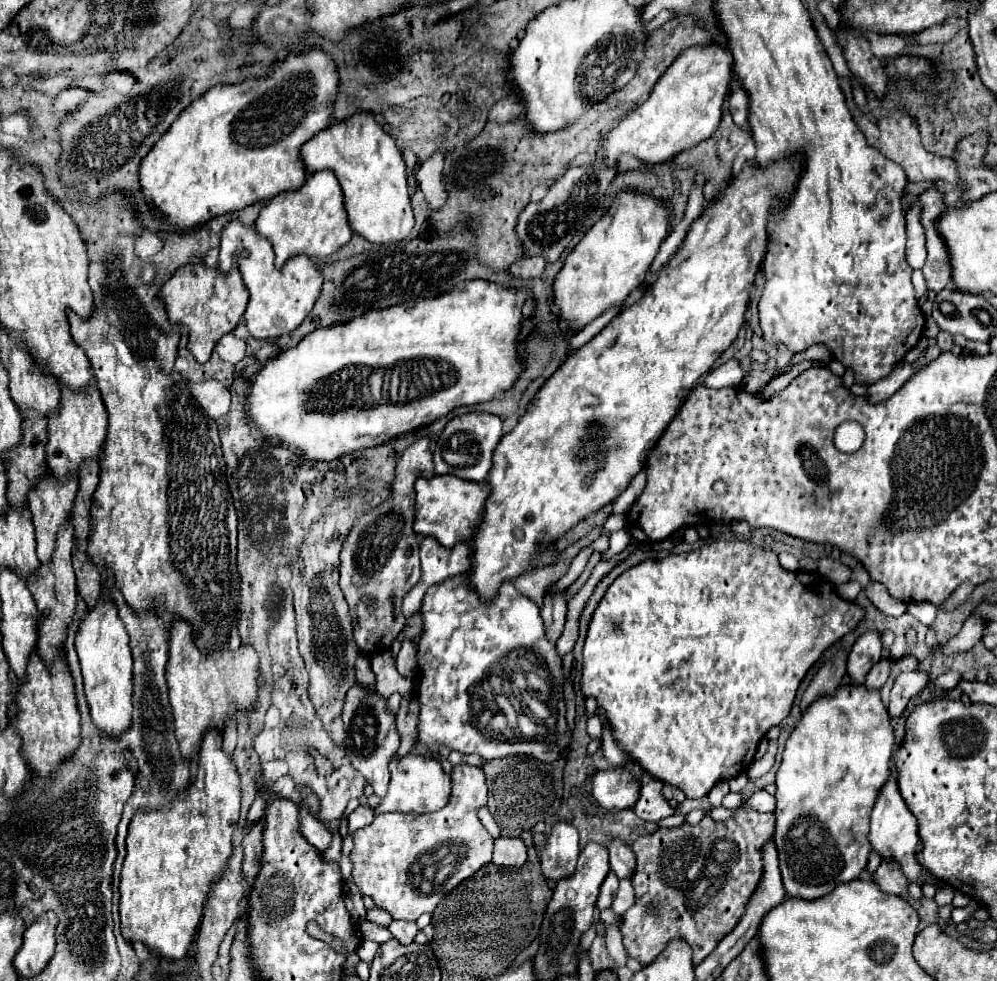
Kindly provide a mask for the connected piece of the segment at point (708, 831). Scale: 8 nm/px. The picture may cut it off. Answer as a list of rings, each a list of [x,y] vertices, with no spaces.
[[[737,805],[735,815],[727,821],[715,821],[711,817],[703,817],[697,825],[681,825],[681,827],[661,827],[653,833],[639,837],[631,847],[637,855],[637,869],[631,877],[635,889],[635,905],[621,917],[621,933],[627,955],[647,965],[657,959],[657,955],[667,947],[667,943],[675,937],[685,937],[685,941],[693,949],[695,965],[699,965],[717,945],[729,935],[739,919],[759,879],[763,877],[763,843],[775,833],[775,815],[759,813],[755,809],[745,809]]]

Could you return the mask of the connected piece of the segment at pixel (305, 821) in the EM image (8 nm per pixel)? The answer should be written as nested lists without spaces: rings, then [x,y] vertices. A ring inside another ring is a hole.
[[[309,813],[301,815],[299,823],[301,823],[301,833],[305,835],[305,839],[313,847],[317,847],[319,851],[323,851],[323,849],[327,849],[331,845],[331,831],[327,829],[327,825],[323,825],[321,821],[317,821]]]

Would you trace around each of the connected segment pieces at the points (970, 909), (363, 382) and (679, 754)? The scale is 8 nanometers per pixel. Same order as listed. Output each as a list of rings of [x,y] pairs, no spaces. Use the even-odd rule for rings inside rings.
[[[976,901],[971,902],[964,908],[955,908],[951,914],[951,920],[957,925],[970,918],[971,914],[980,908],[980,904]]]
[[[475,279],[475,281],[467,281],[467,283],[459,283],[455,289],[433,297],[433,299],[423,299],[419,301],[419,305],[395,305],[395,307],[387,307],[383,311],[369,311],[367,315],[353,319],[345,325],[335,325],[335,327],[327,327],[327,329],[315,329],[313,333],[309,333],[307,337],[303,337],[299,341],[297,347],[283,351],[281,355],[269,359],[265,363],[265,367],[255,375],[255,379],[251,381],[251,389],[247,395],[247,415],[249,419],[257,425],[257,429],[275,439],[275,443],[283,443],[285,447],[291,447],[305,459],[317,459],[317,461],[333,461],[337,457],[341,457],[343,453],[351,453],[351,451],[359,451],[359,449],[367,449],[367,447],[375,447],[375,445],[383,445],[385,441],[399,437],[403,433],[415,431],[423,425],[433,423],[439,417],[445,417],[449,411],[453,411],[459,405],[475,405],[475,403],[483,403],[483,401],[491,401],[497,393],[505,393],[513,387],[513,383],[519,379],[521,371],[525,369],[523,365],[523,357],[517,351],[519,345],[519,335],[521,335],[521,321],[523,321],[523,303],[527,301],[527,293],[521,289],[507,289],[501,287],[499,283],[493,281],[485,281],[485,279]]]
[[[747,539],[715,541],[697,551],[669,555],[661,561],[647,559],[647,561],[641,561],[639,565],[627,569],[625,573],[621,573],[611,583],[611,587],[607,589],[599,607],[595,609],[591,625],[589,625],[589,633],[585,639],[581,689],[583,689],[585,697],[593,695],[597,699],[597,709],[607,717],[607,723],[611,725],[615,739],[645,771],[649,771],[655,779],[659,779],[663,783],[679,787],[689,799],[701,799],[711,791],[711,787],[715,783],[743,773],[745,761],[747,761],[745,763],[745,771],[747,771],[747,767],[753,763],[761,737],[773,725],[779,725],[789,715],[803,675],[823,655],[823,651],[827,647],[831,647],[845,633],[849,633],[853,627],[857,627],[857,623],[863,619],[863,613],[865,611],[859,605],[841,599],[831,583],[821,581],[821,577],[817,577],[815,573],[785,571],[779,565],[777,555],[771,549],[757,547]]]

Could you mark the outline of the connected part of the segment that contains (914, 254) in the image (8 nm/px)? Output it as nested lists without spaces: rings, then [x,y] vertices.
[[[917,201],[915,205],[911,205],[911,209],[905,215],[905,219],[907,219],[907,263],[913,269],[921,269],[925,263],[925,257],[927,257],[925,231],[923,231],[919,213],[921,213],[921,205]]]

